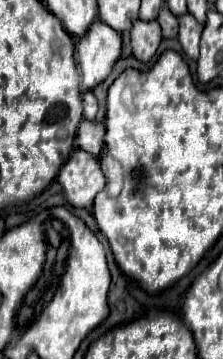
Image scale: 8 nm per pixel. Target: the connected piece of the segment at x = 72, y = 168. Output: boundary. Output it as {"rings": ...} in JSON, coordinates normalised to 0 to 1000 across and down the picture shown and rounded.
{"rings":[[[332,412],[314,440],[269,468],[260,507],[332,579],[404,579],[430,540],[466,524],[466,485],[413,429],[368,412]]]}

